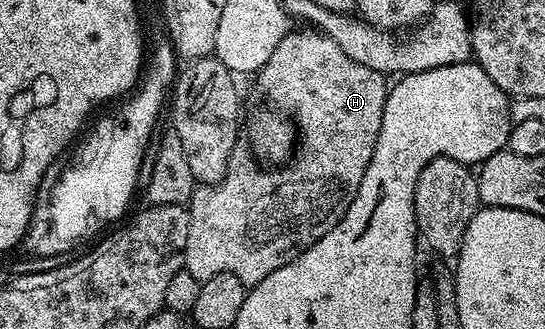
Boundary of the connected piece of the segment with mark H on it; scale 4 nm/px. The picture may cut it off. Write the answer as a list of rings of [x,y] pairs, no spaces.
[[[293,30],[282,38],[256,76],[263,94],[274,103],[271,105],[289,117],[296,129],[294,155],[281,166],[263,166],[249,147],[239,142],[232,150],[222,181],[195,187],[188,205],[188,246],[182,251],[184,270],[192,278],[203,281],[212,278],[212,274],[227,272],[236,274],[247,286],[264,282],[272,270],[288,266],[312,242],[324,238],[344,218],[348,206],[352,206],[352,198],[356,198],[356,190],[360,190],[360,178],[364,178],[364,170],[372,162],[372,150],[378,148],[376,138],[384,118],[388,80],[376,70],[348,58],[325,33],[308,31]]]

